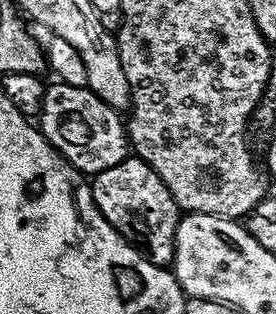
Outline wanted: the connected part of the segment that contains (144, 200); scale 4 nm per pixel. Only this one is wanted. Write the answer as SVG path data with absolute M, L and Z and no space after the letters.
M127 155L116 166L108 166L108 170L97 173L90 185L90 199L98 208L100 214L104 214L107 222L113 226L115 233L121 236L125 243L133 246L145 259L151 260L155 266L170 266L174 262L174 239L180 219L180 209L168 186L152 170L152 166L145 164L137 156Z

